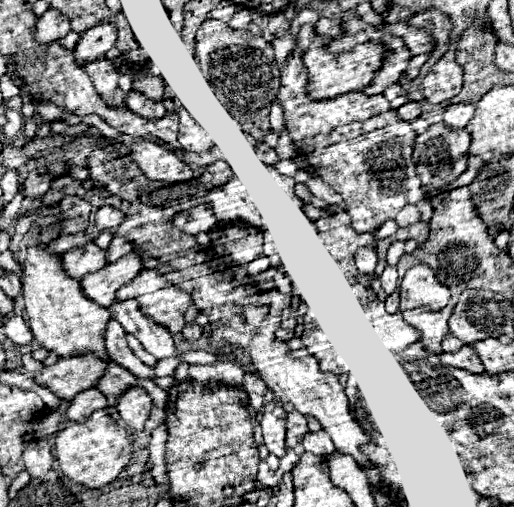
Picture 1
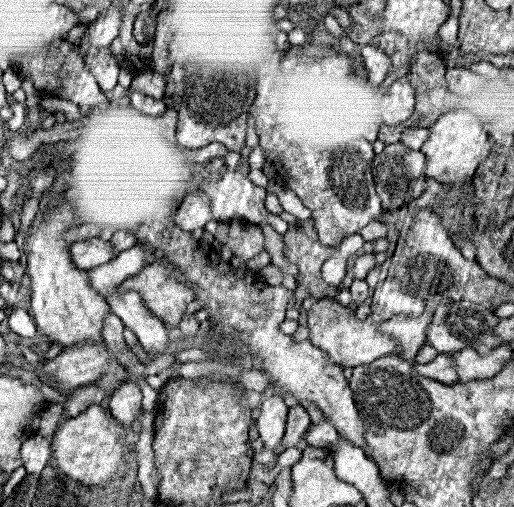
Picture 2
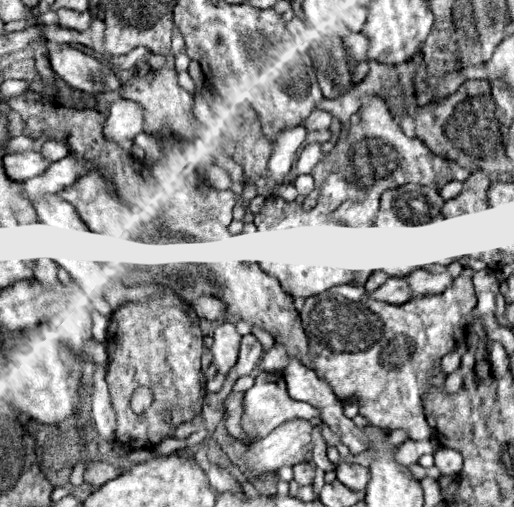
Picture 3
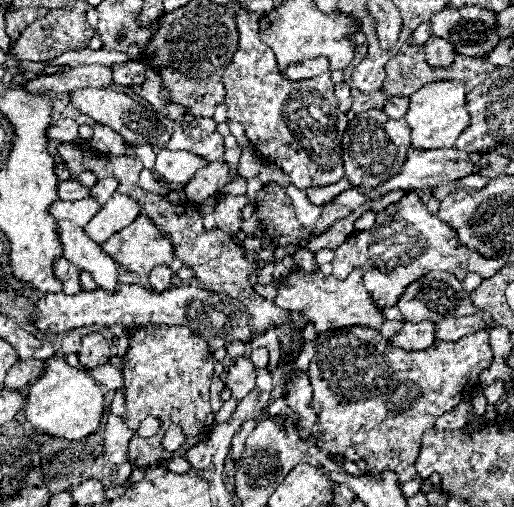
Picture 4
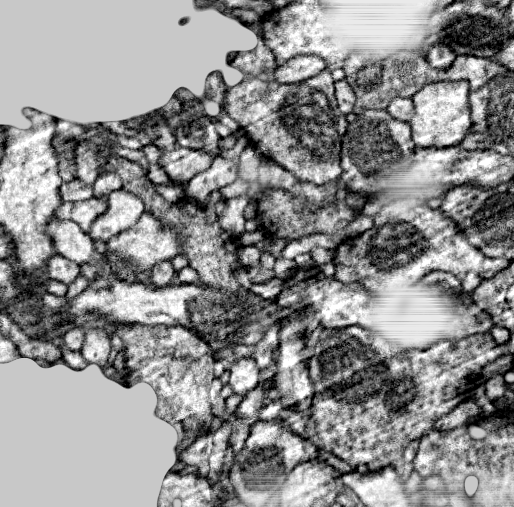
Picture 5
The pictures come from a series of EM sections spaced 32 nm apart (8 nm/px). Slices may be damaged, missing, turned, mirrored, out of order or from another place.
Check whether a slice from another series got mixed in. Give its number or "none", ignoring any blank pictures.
none

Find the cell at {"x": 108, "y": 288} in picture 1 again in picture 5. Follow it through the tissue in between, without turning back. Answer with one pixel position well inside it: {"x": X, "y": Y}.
{"x": 126, "y": 209}

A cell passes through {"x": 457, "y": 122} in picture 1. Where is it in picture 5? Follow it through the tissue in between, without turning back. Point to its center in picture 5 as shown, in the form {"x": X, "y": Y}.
{"x": 402, "y": 109}

